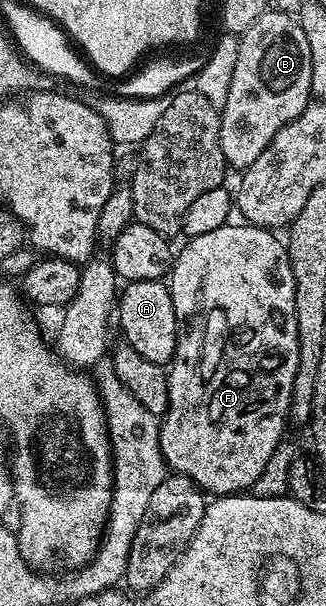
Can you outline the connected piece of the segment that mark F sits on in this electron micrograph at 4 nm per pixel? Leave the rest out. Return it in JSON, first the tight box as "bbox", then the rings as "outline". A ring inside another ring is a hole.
{"bbox":[159,225,299,497],"outline":[[[228,225],[213,229],[213,233],[190,236],[180,251],[178,248],[169,272],[175,316],[185,321],[173,368],[187,391],[172,392],[172,402],[177,407],[179,403],[179,415],[175,409],[168,410],[165,423],[171,427],[166,423],[160,430],[159,444],[172,472],[190,476],[204,492],[212,491],[215,497],[254,488],[257,477],[269,465],[269,457],[279,450],[284,442],[283,429],[289,421],[293,381],[299,364],[295,282],[284,240],[266,227],[242,226]],[[191,339],[195,342],[195,359],[203,379],[191,379]]]}

